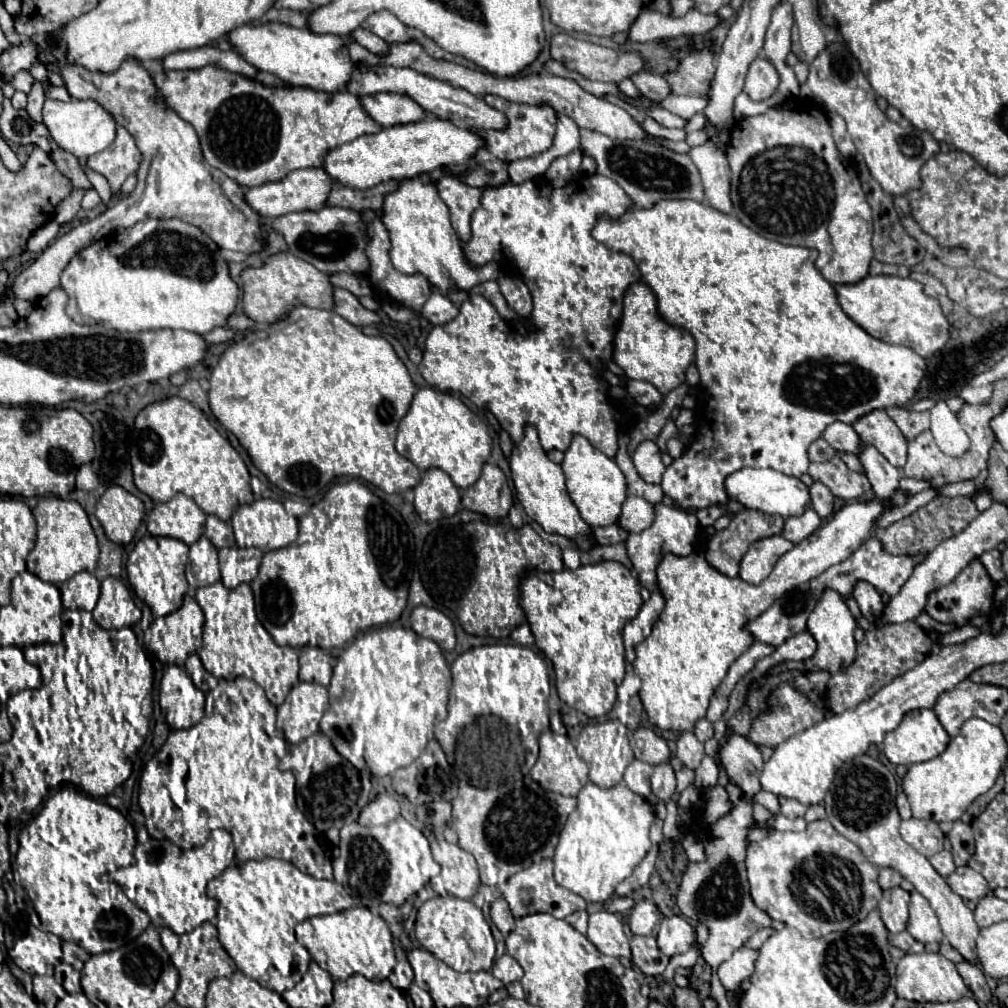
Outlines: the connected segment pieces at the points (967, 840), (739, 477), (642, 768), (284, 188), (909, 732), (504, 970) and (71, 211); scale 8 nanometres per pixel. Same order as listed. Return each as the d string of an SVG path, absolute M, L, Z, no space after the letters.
M956 820L950 834L948 834L950 842L952 842L952 856L954 856L954 864L956 866L966 866L970 856L974 854L974 836L972 836L972 828L970 824Z
M740 468L738 472L734 472L726 478L724 488L726 488L726 494L730 496L730 500L740 502L744 508L760 510L766 514L780 514L782 518L798 516L810 504L808 486L804 482L800 482L794 476L776 472L772 468Z
M634 760L634 762L630 762L630 766L624 772L624 782L632 792L648 798L650 796L650 776L652 776L652 772L654 772L652 764L646 764L642 760Z
M304 168L294 170L286 178L278 182L266 182L254 188L248 188L244 194L244 200L262 216L262 218L276 218L290 212L302 212L302 210L320 210L328 198L328 192L332 190L332 180L324 172L324 168Z
M914 710L914 712L908 712L904 716L904 720L900 722L900 726L896 730L886 734L882 750L892 764L912 766L912 764L926 762L926 760L932 760L932 758L940 756L946 750L948 742L950 742L950 736L942 728L942 724L938 722L934 710Z
M504 954L504 956L496 958L494 968L492 968L492 974L494 974L498 980L502 980L504 984L510 984L510 982L514 982L514 980L520 980L524 972L522 972L520 964L518 964L512 956Z
M74 190L74 192L70 194L70 198L66 198L66 200L56 208L54 220L60 222L60 224L68 224L72 218L76 218L76 214L78 214L78 210L80 210L80 200L82 200L84 192L86 192L86 190Z

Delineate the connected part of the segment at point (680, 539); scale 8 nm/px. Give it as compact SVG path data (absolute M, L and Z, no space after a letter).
M654 504L654 512L656 518L652 522L650 528L646 528L644 532L638 534L630 534L626 540L626 548L628 548L628 556L634 564L634 570L638 572L638 580L642 582L642 586L646 586L650 592L656 590L656 566L662 560L664 554L672 552L678 556L688 556L694 552L694 542L698 538L700 532L700 524L696 520L694 514L680 510L680 508L672 508L666 504Z

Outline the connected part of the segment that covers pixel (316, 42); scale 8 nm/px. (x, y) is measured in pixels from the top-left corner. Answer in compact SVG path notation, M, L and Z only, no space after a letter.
M244 24L228 34L232 50L236 50L246 62L262 72L270 72L292 86L308 86L324 92L340 92L350 80L354 62L348 56L346 36L316 34L310 30L298 30L288 24Z

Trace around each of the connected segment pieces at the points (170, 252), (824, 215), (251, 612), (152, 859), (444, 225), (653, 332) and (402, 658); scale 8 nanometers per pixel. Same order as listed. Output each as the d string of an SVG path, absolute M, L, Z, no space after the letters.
M148 218L148 220L142 220L138 222L136 226L132 228L126 228L122 230L122 240L120 238L114 238L112 240L98 240L94 244L90 244L88 248L84 248L82 252L78 252L78 256L74 256L74 260L70 260L70 264L62 270L62 276L60 276L60 288L68 294L68 304L66 304L66 314L76 320L78 324L88 324L88 326L94 326L94 324L102 324L106 328L114 328L114 330L120 330L120 332L140 332L140 330L156 330L156 328L180 328L180 330L190 330L190 332L196 332L196 334L208 334L212 328L216 326L222 326L226 322L226 318L234 312L236 308L236 302L238 302L238 286L236 282L232 282L230 274L228 274L228 264L226 260L218 254L218 246L204 234L200 232L200 228L192 226L192 224L186 224L182 220L156 220L156 218Z
M778 104L768 108L764 114L742 118L730 130L726 154L732 168L730 198L734 216L742 220L742 224L768 240L816 248L816 268L830 284L852 284L868 274L872 260L872 212L860 180L850 178L842 164L842 154L832 140L830 124L824 112L812 116L804 108L798 110L788 104Z
M214 582L196 590L196 602L206 616L204 644L198 650L204 668L212 676L224 680L234 680L236 676L252 678L266 690L266 696L274 706L282 704L290 688L299 682L299 652L295 648L280 648L274 644L272 636L256 618L250 584L240 584L230 590L222 582Z
M212 830L208 836L208 842L204 846L192 848L192 850L182 850L176 844L172 844L170 840L154 840L150 838L146 844L138 844L134 850L134 864L126 866L126 868L118 868L110 874L110 878L124 888L124 894L136 902L150 918L152 924L156 928L170 928L174 930L178 936L192 932L196 926L204 924L204 922L214 922L216 920L216 908L218 902L206 896L206 884L220 876L224 872L224 868L228 868L234 862L234 844L230 832L226 830Z
M430 174L402 180L398 188L384 198L380 216L390 232L390 258L396 270L404 274L424 274L432 282L432 286L436 286L444 294L448 292L448 288L470 290L480 282L498 278L498 262L488 262L488 266L470 266L466 262L462 244L450 226L448 206L438 196L438 188L432 182Z
M644 282L628 286L624 294L622 316L614 328L612 360L628 378L654 384L664 396L684 382L686 368L694 362L694 338L688 330L666 324L656 312L656 298Z
M404 626L372 628L360 634L340 654L328 687L330 710L320 720L320 732L326 734L334 748L358 770L368 766L374 776L390 776L398 768L410 766L422 754L428 740L434 738L434 722L446 710L450 684L450 668L438 644L420 638L412 628Z

